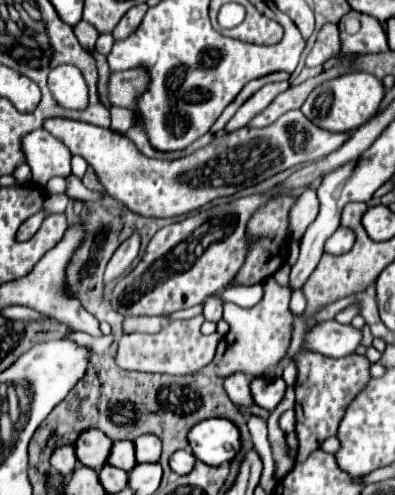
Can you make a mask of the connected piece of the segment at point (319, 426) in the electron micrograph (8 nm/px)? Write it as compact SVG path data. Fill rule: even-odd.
M297 353L297 383L295 383L295 433L299 439L297 461L305 461L311 451L319 449L319 445L337 433L339 421L355 393L367 385L369 377L369 361L365 355L347 355L347 357L325 357L319 353Z

